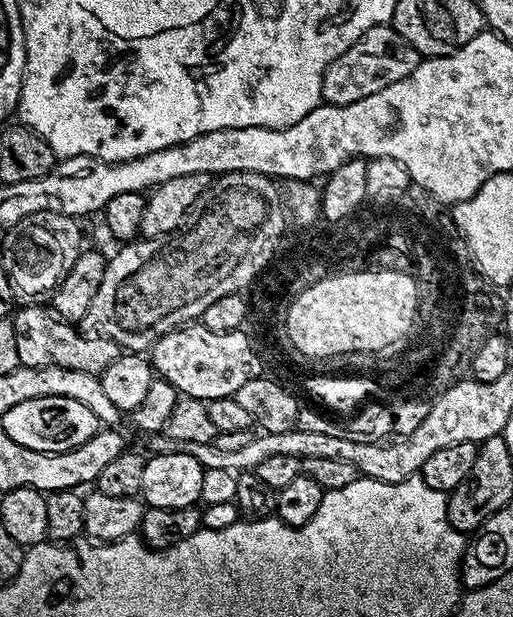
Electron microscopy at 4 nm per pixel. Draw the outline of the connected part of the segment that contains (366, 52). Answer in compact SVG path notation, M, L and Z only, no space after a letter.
M391 25L371 27L326 69L319 98L325 104L333 103L339 107L362 101L362 97L370 97L370 93L378 93L378 89L386 89L386 85L402 81L420 64L421 58Z

